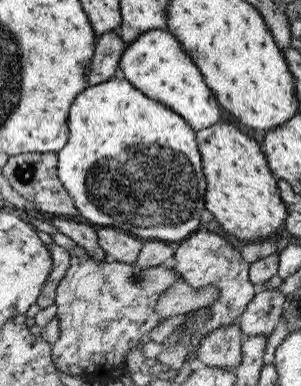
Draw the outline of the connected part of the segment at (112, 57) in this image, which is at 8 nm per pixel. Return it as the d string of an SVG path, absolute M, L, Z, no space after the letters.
M114 30L96 34L93 55L86 75L89 86L118 76L119 56L125 46L126 43Z

